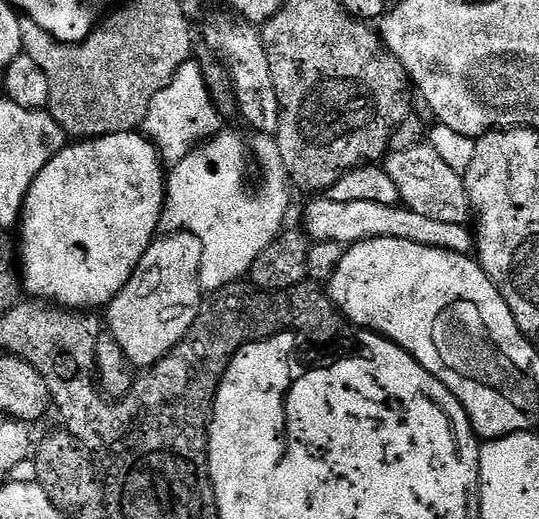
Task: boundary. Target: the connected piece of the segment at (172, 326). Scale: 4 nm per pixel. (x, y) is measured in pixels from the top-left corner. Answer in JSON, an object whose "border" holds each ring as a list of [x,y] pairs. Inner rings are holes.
{"border":[[[186,231],[173,232],[161,235],[153,240],[146,254],[140,259],[135,274],[126,282],[112,303],[107,305],[108,320],[106,316],[107,331],[119,342],[122,350],[137,369],[147,370],[157,364],[183,340],[184,335],[191,330],[194,322],[202,311],[200,296],[200,271],[204,254],[204,241],[194,233]]]}

